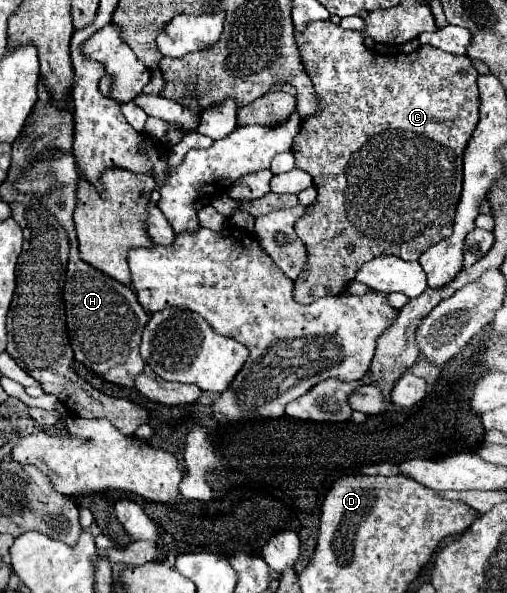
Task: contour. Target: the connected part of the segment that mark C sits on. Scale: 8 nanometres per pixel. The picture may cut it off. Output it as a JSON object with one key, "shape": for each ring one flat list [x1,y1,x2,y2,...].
{"shape":[[315,21,311,23,303,33,295,33,297,47,301,53,303,67,307,75,313,81,315,93,319,97,319,113,315,117,309,117,303,121,299,135,293,143,293,155,295,165,299,169,305,169,311,173,315,189,317,189,317,201,309,207,309,211,303,215,301,221,297,221,295,231,297,237,305,243,307,249,307,265,303,267,303,273,295,279,293,297,297,303,313,303,319,297,325,295,339,295,345,291,345,285,355,279,357,269,367,263,373,257,379,255,397,255,407,261,417,261,425,249,439,243,441,239,449,237,453,231,453,217,457,203,461,199,461,185,463,185,463,151,465,145,477,125,477,113,479,113,479,87,477,87,477,69,473,67,473,59,467,55,453,55,447,51,441,51,431,45,421,45,417,51,409,55,379,55,363,45,363,35,359,31,349,31,339,25,333,25,331,21]]}

